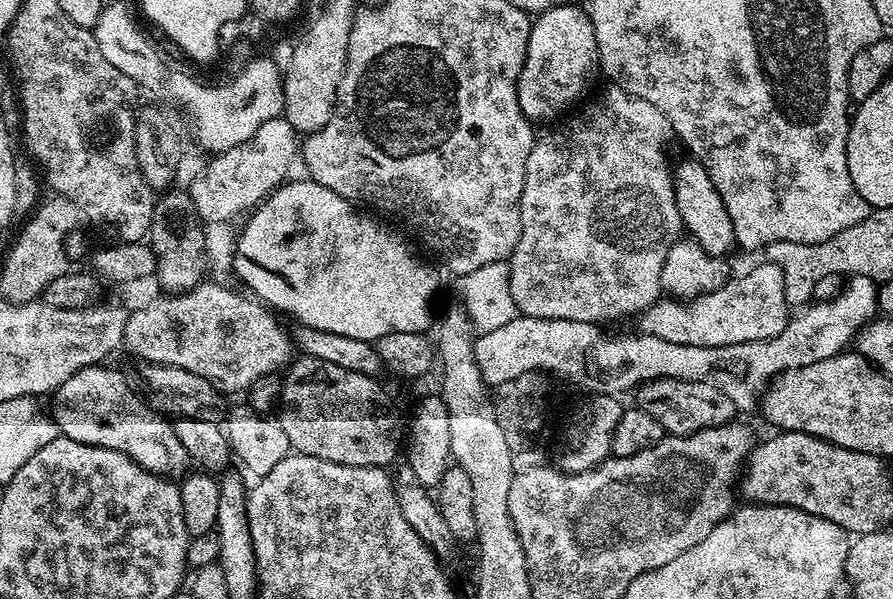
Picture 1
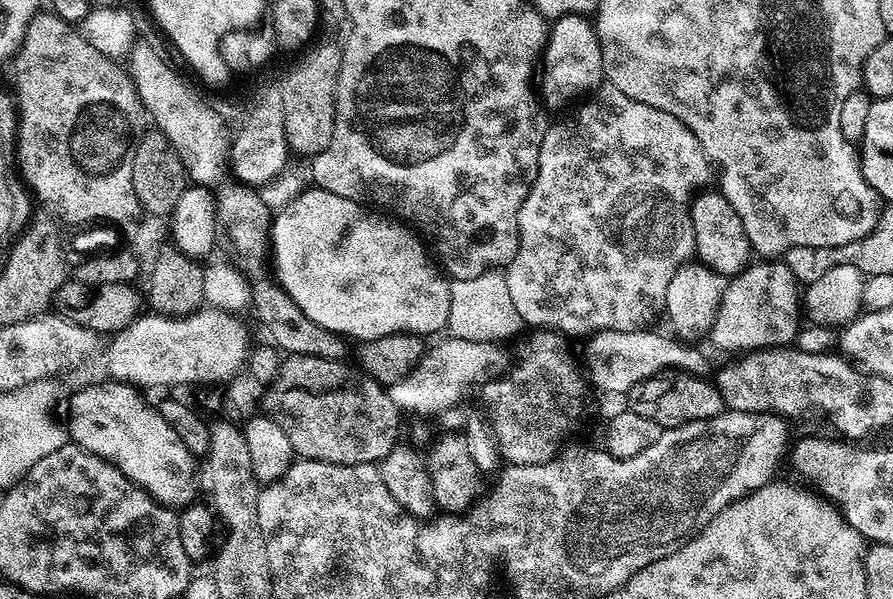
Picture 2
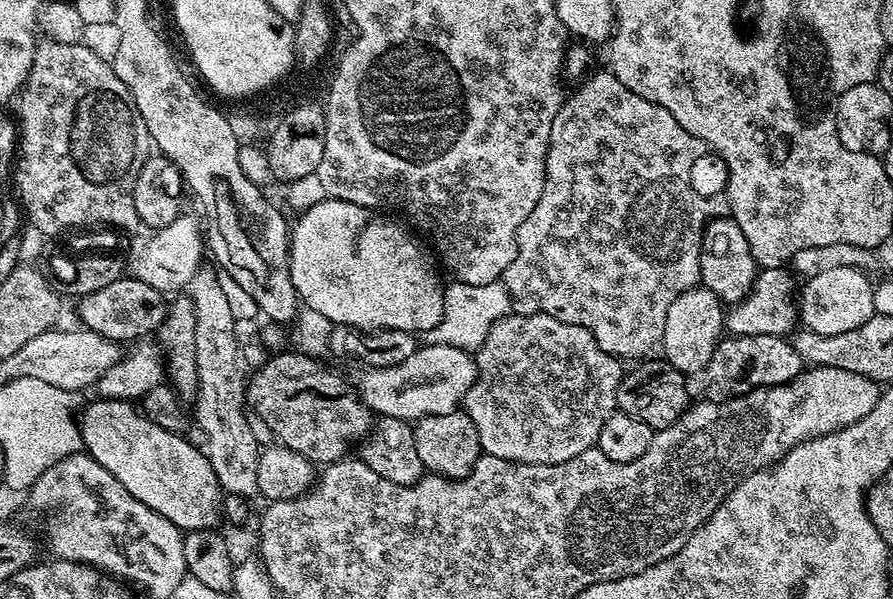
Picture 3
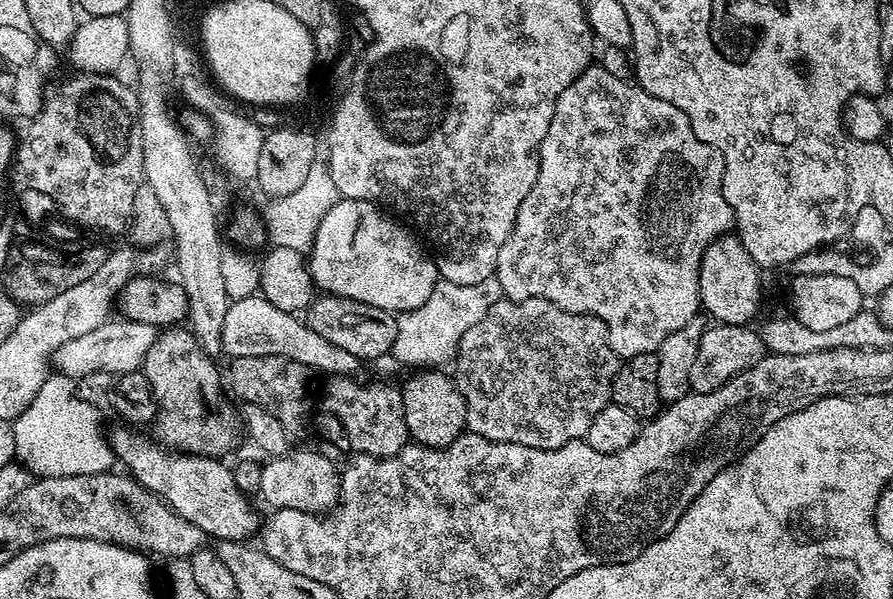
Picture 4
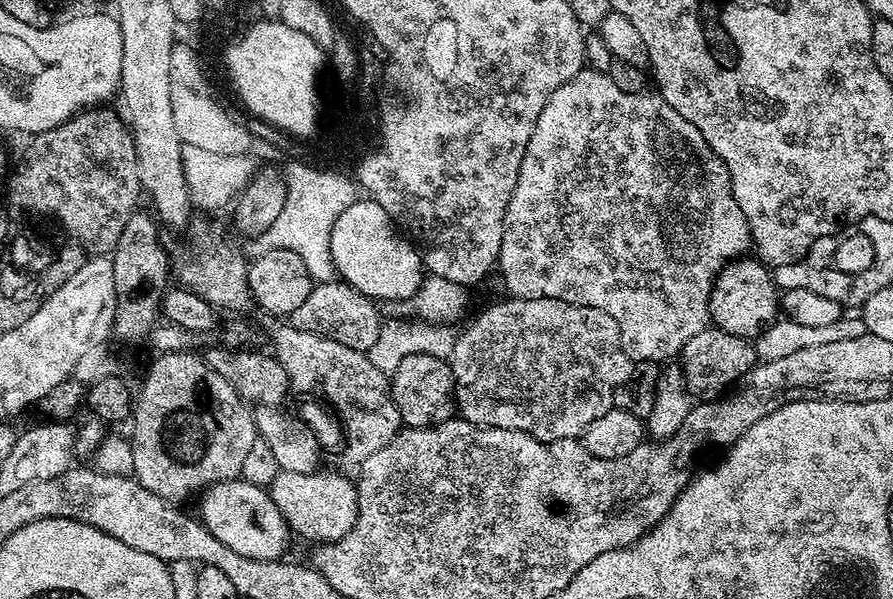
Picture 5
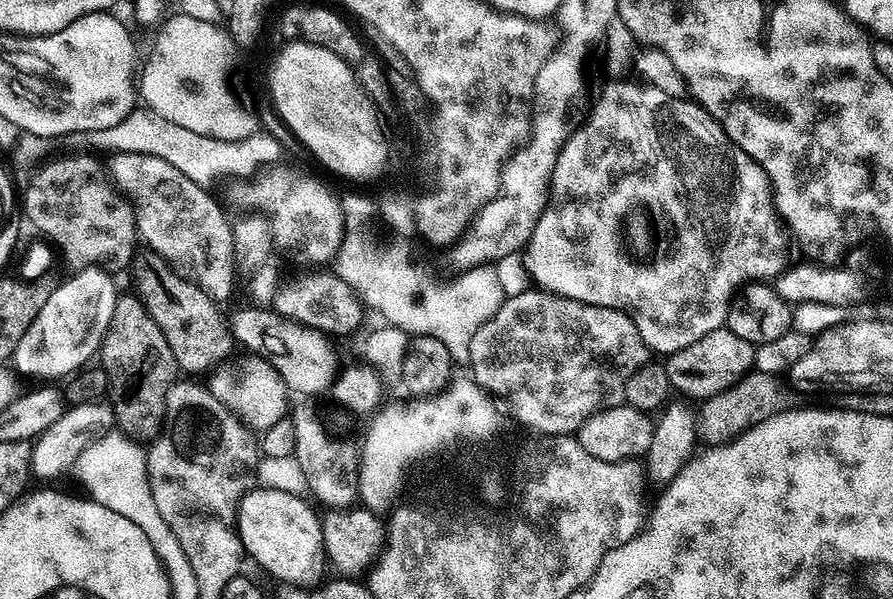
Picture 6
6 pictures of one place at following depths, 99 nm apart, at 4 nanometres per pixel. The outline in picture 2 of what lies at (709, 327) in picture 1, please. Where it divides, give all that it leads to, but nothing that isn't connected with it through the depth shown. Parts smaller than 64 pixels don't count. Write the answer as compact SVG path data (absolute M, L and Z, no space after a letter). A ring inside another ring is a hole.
M764 258L759 262L749 263L748 267L737 276L731 277L725 286L725 292L721 296L721 304L717 307L717 316L714 318L713 326L710 333L710 341L716 348L721 348L724 352L732 352L728 354L743 354L758 348L782 348L791 345L797 339L802 329L802 288L798 283L796 276L790 270L790 266L784 264L780 258Z

